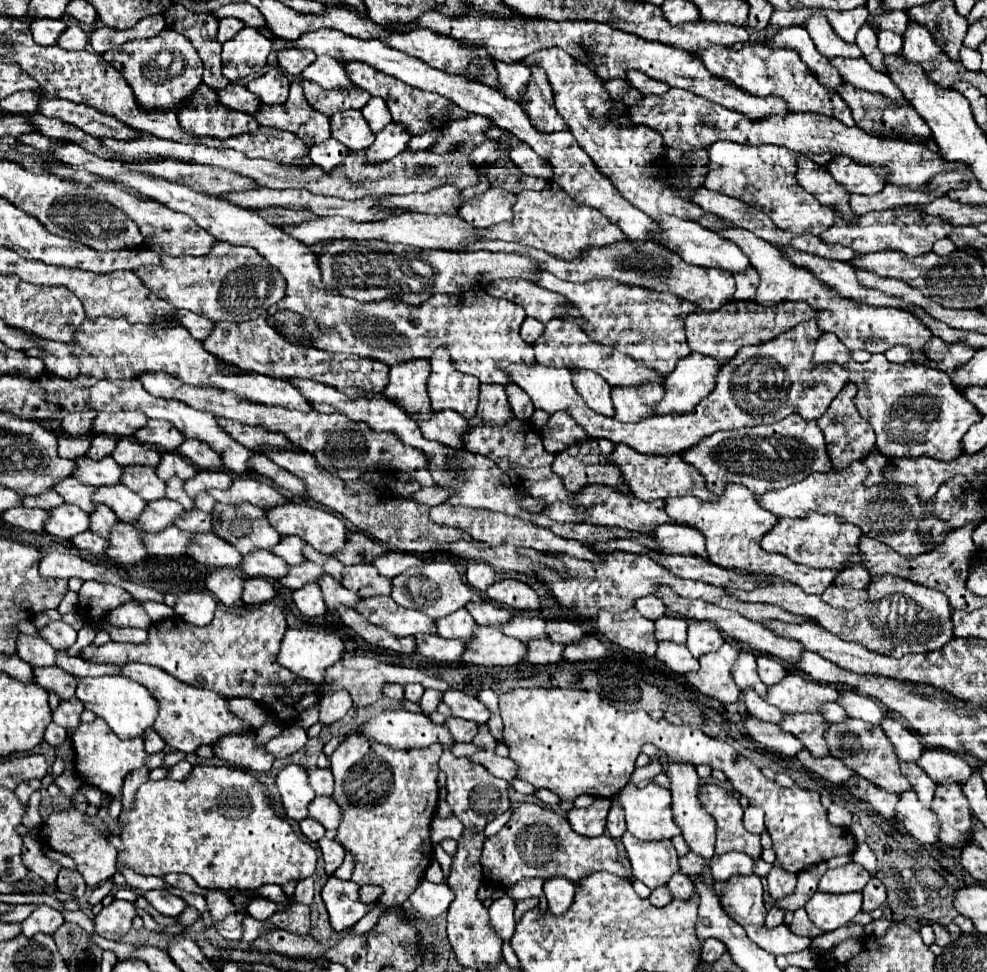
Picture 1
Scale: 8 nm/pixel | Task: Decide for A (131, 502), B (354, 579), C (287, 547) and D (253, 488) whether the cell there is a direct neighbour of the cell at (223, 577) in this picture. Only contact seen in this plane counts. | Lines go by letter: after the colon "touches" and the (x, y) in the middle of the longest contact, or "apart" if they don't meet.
A: apart
B: apart
C: apart
D: apart

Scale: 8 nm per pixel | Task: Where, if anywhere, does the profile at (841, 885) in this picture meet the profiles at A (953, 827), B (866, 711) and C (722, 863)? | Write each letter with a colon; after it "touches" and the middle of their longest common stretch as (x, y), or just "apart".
A: apart
B: apart
C: apart

